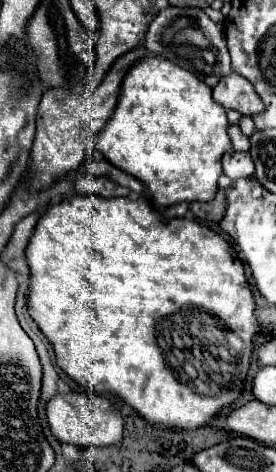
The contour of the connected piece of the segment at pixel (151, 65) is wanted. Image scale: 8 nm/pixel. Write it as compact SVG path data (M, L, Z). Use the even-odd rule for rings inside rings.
M146 57L128 69L118 105L100 135L94 137L94 147L114 167L142 181L156 207L170 207L182 201L212 201L218 191L218 177L222 175L222 157L234 151L228 135L226 109L212 99L212 89L190 71L158 57Z

